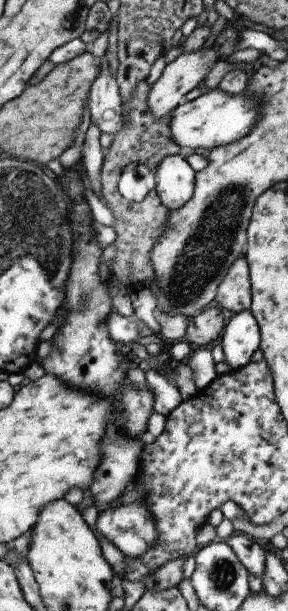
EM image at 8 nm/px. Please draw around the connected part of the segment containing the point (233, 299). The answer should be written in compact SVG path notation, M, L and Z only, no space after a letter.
M242 254L230 266L226 277L218 286L215 302L221 304L223 308L231 310L234 314L249 311L252 293L249 267L244 254Z

